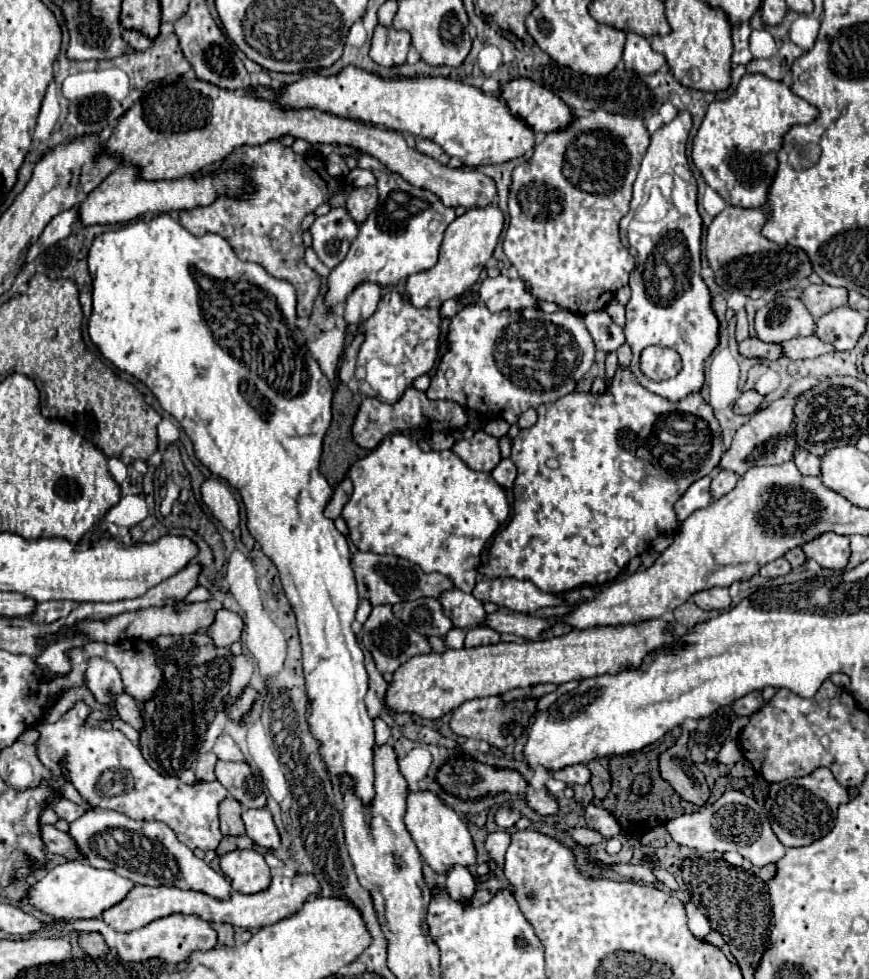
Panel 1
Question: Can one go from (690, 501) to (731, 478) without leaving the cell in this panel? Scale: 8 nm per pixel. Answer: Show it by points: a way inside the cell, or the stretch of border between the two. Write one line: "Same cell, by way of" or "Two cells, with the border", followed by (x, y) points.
Two cells, with the border (711, 475), (711, 493), (713, 500)

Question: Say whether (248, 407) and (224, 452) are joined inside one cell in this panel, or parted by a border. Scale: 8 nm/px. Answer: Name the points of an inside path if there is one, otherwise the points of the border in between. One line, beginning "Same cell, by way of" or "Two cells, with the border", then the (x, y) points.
Same cell, by way of (226, 425)

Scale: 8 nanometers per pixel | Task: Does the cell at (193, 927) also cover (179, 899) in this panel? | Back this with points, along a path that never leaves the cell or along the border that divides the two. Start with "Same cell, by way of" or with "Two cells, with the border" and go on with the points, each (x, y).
Two cells, with the border (134, 930), (143, 928), (154, 920), (159, 920), (172, 914), (194, 915), (200, 917), (204, 922), (211, 923)

